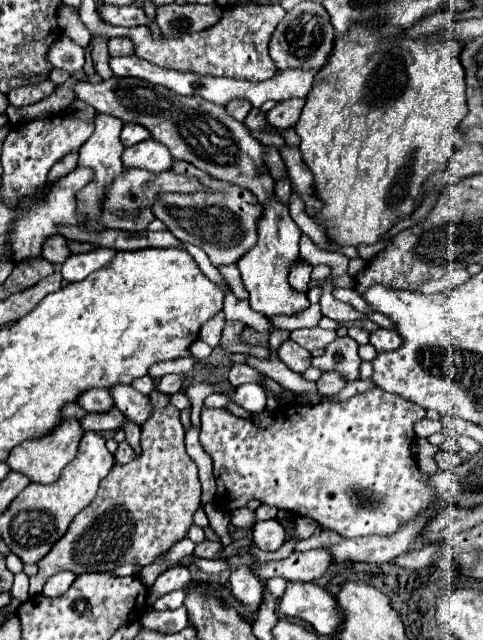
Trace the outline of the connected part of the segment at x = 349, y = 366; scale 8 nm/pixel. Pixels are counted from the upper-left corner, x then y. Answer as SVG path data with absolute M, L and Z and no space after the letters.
M349 336L335 338L325 348L323 356L311 360L311 366L319 368L323 372L335 370L335 372L341 372L347 380L357 380L359 366L361 366L361 360L357 356L357 348L359 348L359 344Z

